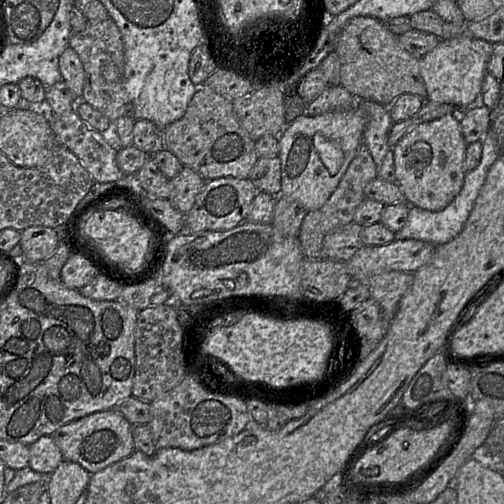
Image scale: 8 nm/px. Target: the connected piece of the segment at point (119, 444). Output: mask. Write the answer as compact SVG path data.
M108 410L71 421L57 429L51 436L59 446L64 460L78 463L90 474L94 474L135 451L132 427L133 425L122 414L116 410Z

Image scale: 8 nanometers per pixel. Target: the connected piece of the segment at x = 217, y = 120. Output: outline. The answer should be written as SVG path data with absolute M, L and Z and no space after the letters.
M204 83L197 86L182 118L163 129L164 149L176 156L183 167L189 167L205 181L222 177L249 178L258 160L253 141L240 126L233 103L224 96L205 88Z

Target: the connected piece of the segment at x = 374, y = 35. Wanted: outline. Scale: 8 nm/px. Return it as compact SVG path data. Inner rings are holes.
M357 16L350 19L339 33L336 39L336 49L334 51L338 54L341 64L340 85L342 85L346 90L348 90L355 97L355 99L358 99L359 101L375 101L388 108L398 96L404 93L416 94L426 99L426 87L420 73L420 59L412 56L410 53L404 50L398 42L398 35L392 33L381 20L371 16Z

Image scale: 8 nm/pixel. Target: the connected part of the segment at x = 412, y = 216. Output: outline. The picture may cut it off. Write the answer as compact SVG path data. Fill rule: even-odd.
M491 129L481 141L482 155L480 163L472 171L466 173L461 191L455 199L441 211L429 211L416 206L410 206L407 221L401 230L395 232L395 240L416 239L431 243L432 245L441 245L451 241L462 231L487 173L498 158L498 143Z

